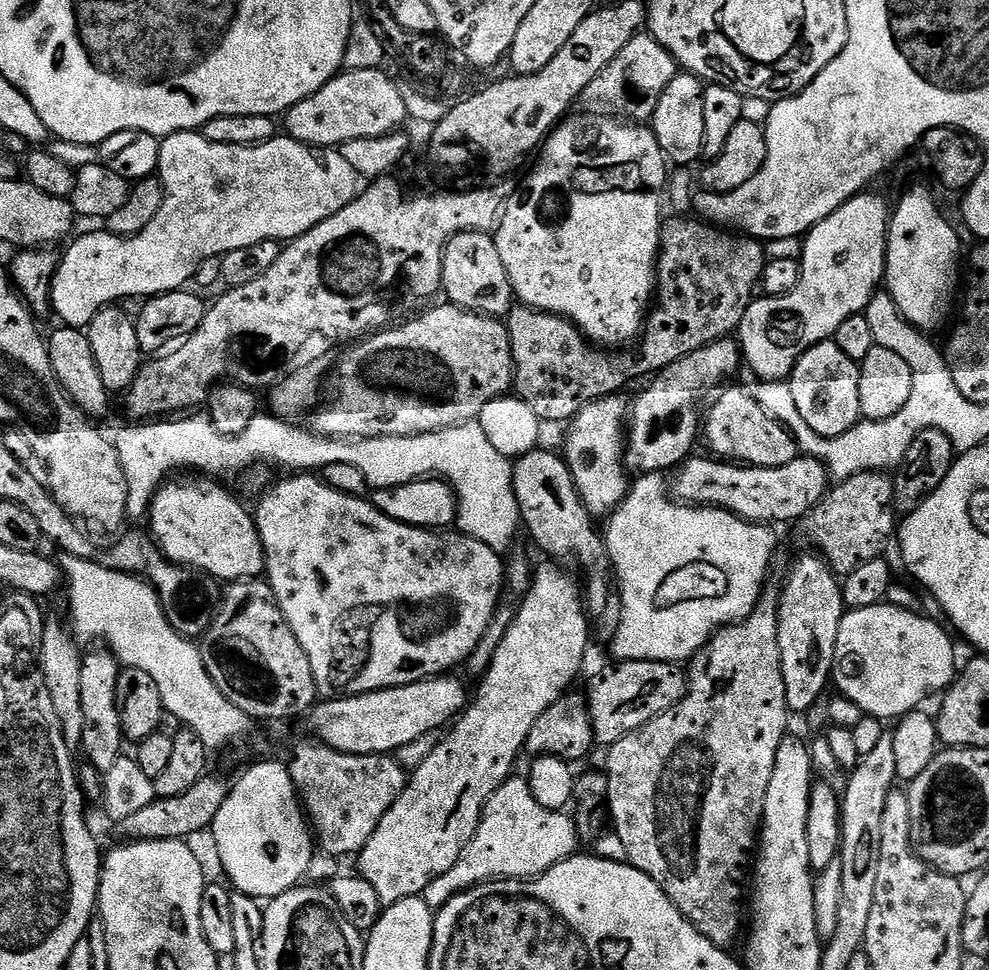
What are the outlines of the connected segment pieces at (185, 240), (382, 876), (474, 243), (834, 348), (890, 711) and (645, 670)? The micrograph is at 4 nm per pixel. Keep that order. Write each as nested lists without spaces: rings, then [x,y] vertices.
[[[196,130],[191,132],[175,132],[173,136],[165,136],[160,140],[158,179],[160,185],[164,187],[162,210],[158,210],[154,222],[150,222],[150,226],[146,226],[146,230],[126,237],[116,236],[113,232],[107,230],[88,232],[85,236],[78,237],[76,241],[73,239],[67,245],[69,248],[65,250],[64,256],[62,252],[56,265],[56,277],[52,280],[52,302],[50,305],[51,311],[53,313],[56,311],[56,316],[60,319],[59,323],[61,325],[84,330],[87,329],[89,322],[103,308],[119,305],[121,302],[124,302],[120,300],[126,299],[127,296],[151,298],[161,296],[163,292],[179,292],[187,285],[184,284],[187,280],[189,283],[195,277],[198,266],[202,266],[202,262],[206,262],[215,256],[222,257],[230,250],[242,250],[246,246],[258,246],[258,242],[270,242],[271,240],[291,242],[297,240],[299,236],[306,234],[314,226],[321,224],[326,218],[330,218],[334,214],[341,212],[358,195],[358,187],[356,188],[358,177],[356,171],[354,170],[354,166],[350,166],[350,162],[346,162],[343,154],[336,150],[325,150],[322,148],[313,148],[307,144],[300,144],[287,134],[277,135],[264,144],[255,144],[253,148],[247,148],[246,146],[226,146],[218,142],[210,142]]]
[[[544,563],[548,564],[535,569],[532,585],[519,601],[514,622],[510,630],[506,630],[506,638],[502,638],[494,654],[494,662],[490,662],[490,670],[479,677],[477,684],[480,685],[476,692],[474,688],[470,703],[451,725],[453,728],[448,740],[442,741],[417,766],[413,776],[411,773],[402,794],[394,806],[386,810],[382,822],[378,822],[378,830],[370,834],[370,842],[366,842],[366,846],[358,853],[359,875],[370,882],[370,886],[374,886],[381,905],[387,906],[402,902],[402,898],[423,894],[426,886],[430,886],[438,874],[446,874],[446,870],[458,862],[462,850],[466,850],[478,830],[486,802],[513,775],[512,767],[520,752],[522,756],[525,751],[530,726],[534,726],[534,722],[538,722],[538,718],[542,718],[542,714],[546,714],[554,702],[565,696],[584,664],[584,655],[588,652],[590,616],[586,611],[581,585],[579,588],[575,578],[563,572],[559,563]]]
[[[460,232],[444,247],[442,258],[442,292],[447,303],[476,312],[479,316],[507,317],[514,307],[512,283],[502,266],[495,239],[486,232]]]
[[[825,342],[806,350],[806,354],[802,354],[794,366],[790,383],[798,414],[806,418],[806,423],[810,430],[814,430],[814,434],[833,438],[847,437],[855,424],[860,423],[860,365],[857,361],[846,358],[836,343]]]
[[[887,602],[845,611],[842,626],[838,626],[838,642],[834,650],[831,683],[835,691],[850,698],[865,716],[874,716],[881,722],[896,722],[907,712],[917,711],[931,692],[943,693],[958,675],[956,648],[936,623],[927,615],[910,613]]]
[[[622,660],[612,662],[609,668],[604,668],[592,680],[592,685],[586,691],[588,717],[592,719],[592,734],[597,745],[611,746],[616,744],[626,734],[646,726],[658,714],[666,714],[688,692],[688,673],[680,664],[671,664],[661,660]]]

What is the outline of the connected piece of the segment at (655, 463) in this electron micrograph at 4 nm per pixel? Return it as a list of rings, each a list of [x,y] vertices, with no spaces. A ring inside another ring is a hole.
[[[725,338],[702,346],[702,350],[694,350],[694,354],[686,354],[686,358],[677,360],[666,366],[662,371],[653,375],[653,380],[644,392],[630,406],[628,415],[628,425],[626,428],[625,465],[638,474],[646,472],[667,472],[666,470],[679,467],[685,460],[693,455],[692,447],[702,436],[702,412],[696,407],[700,404],[700,399],[704,396],[707,388],[719,389],[727,376],[732,376],[742,368],[742,353],[739,343],[735,339]]]

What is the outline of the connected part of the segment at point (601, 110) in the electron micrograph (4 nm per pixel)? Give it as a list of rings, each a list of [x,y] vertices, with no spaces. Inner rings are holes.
[[[641,34],[630,38],[626,46],[618,53],[614,62],[586,86],[580,95],[579,103],[585,104],[592,114],[623,118],[628,122],[651,121],[654,110],[658,110],[658,98],[662,98],[662,90],[670,86],[670,82],[678,75],[676,59],[659,44],[650,34]]]

